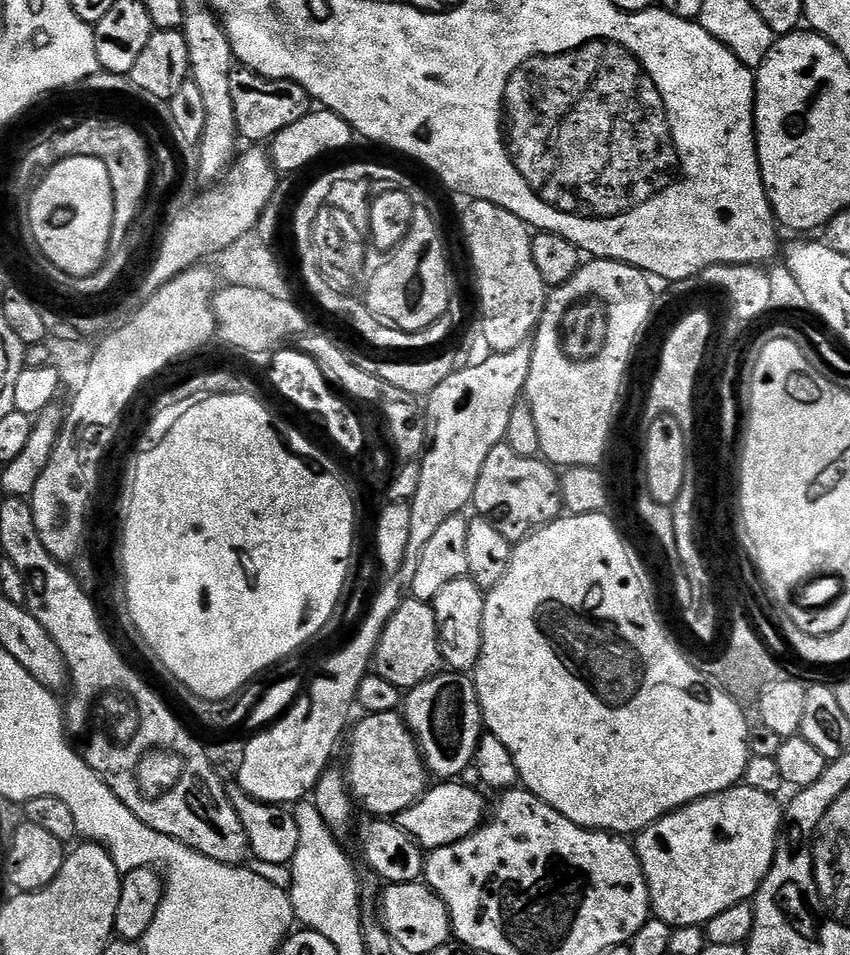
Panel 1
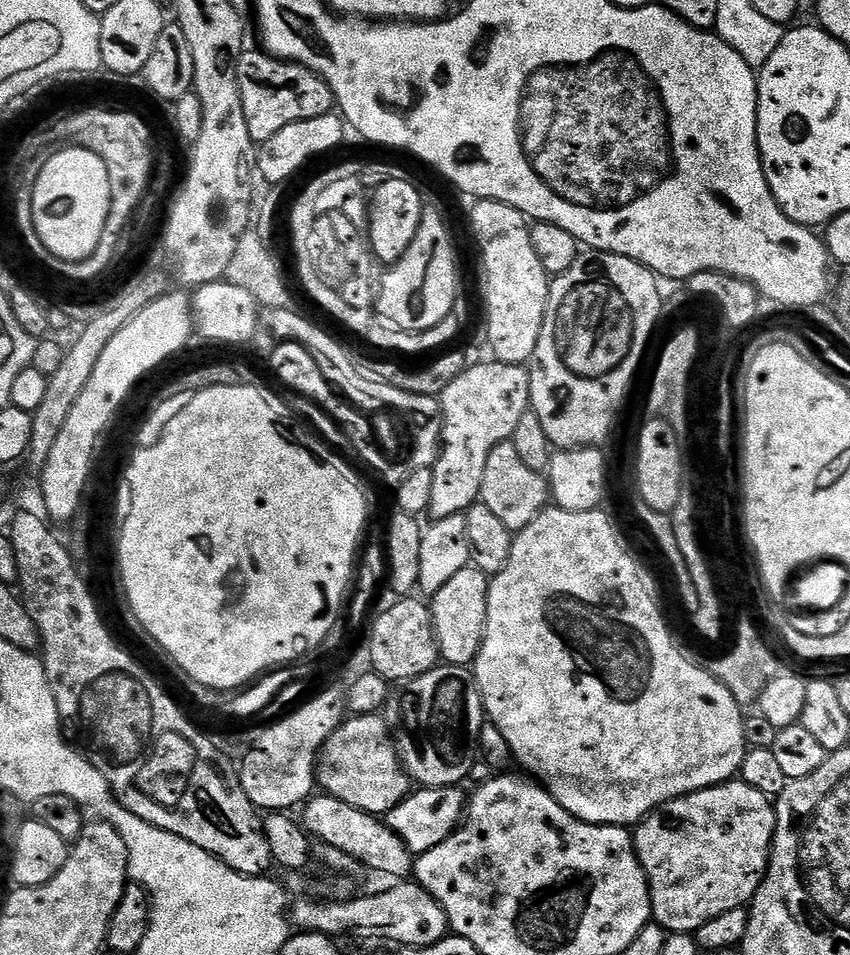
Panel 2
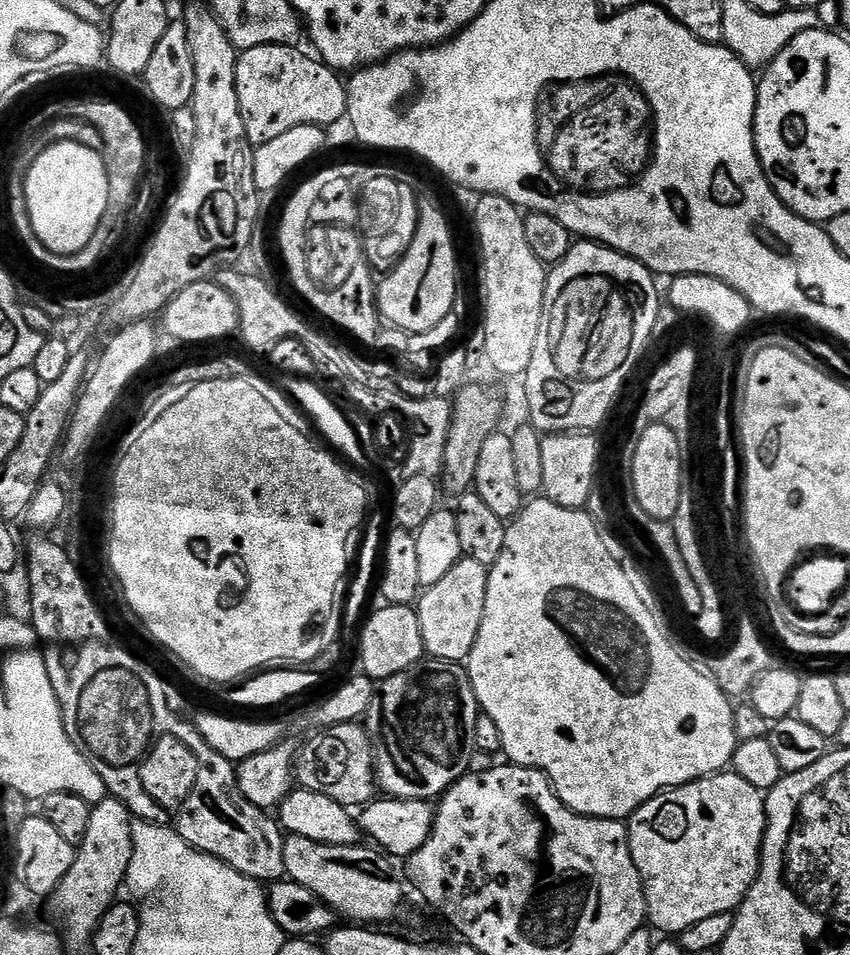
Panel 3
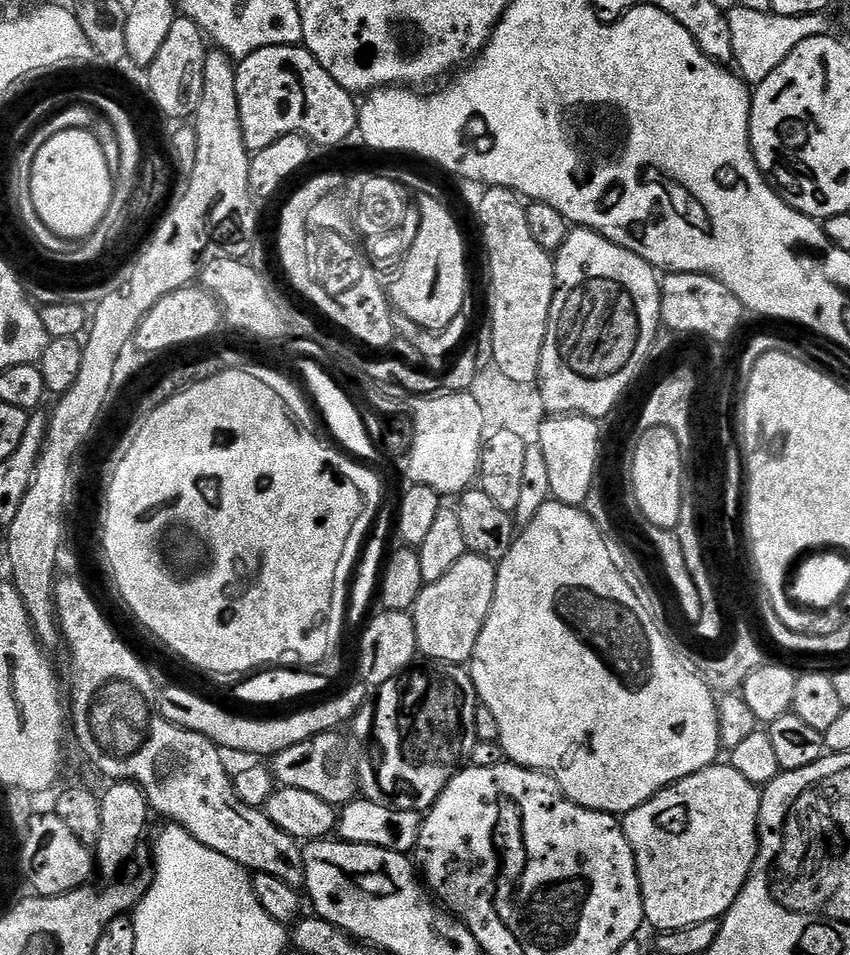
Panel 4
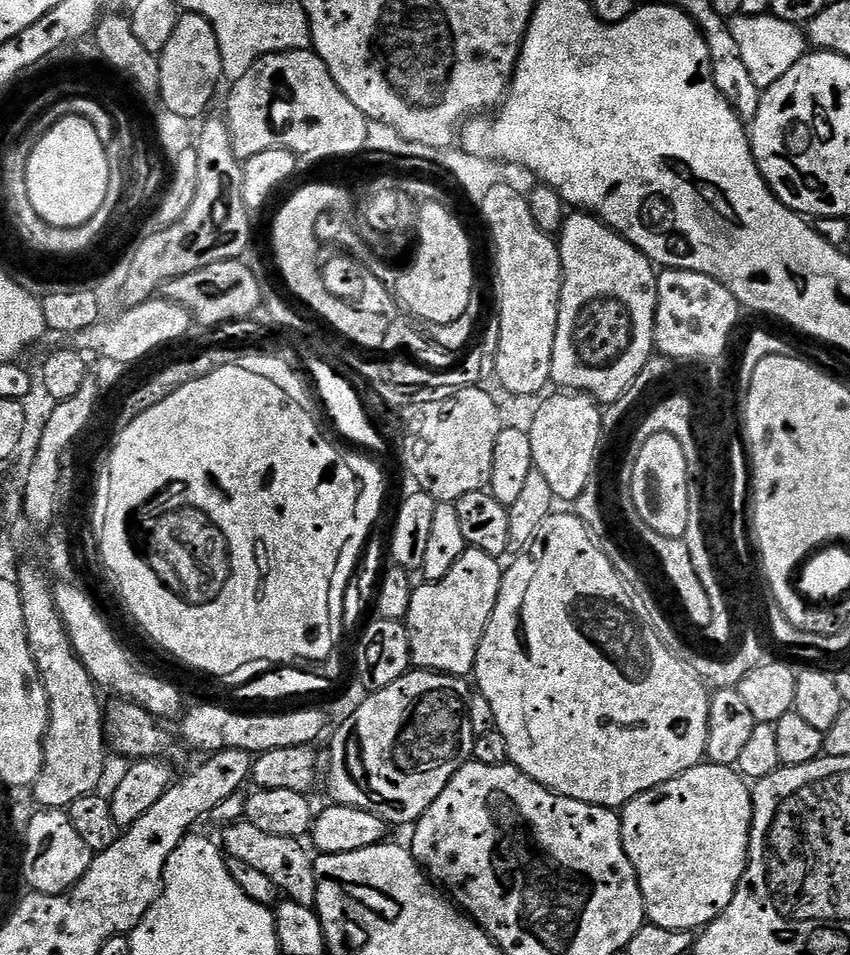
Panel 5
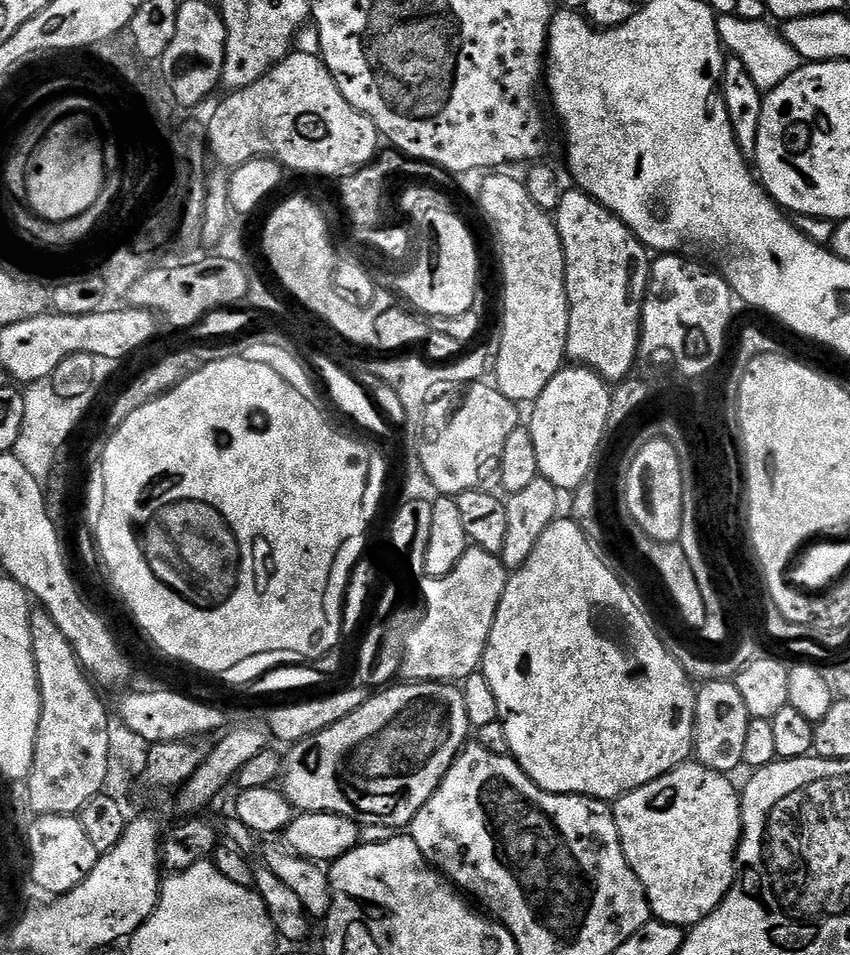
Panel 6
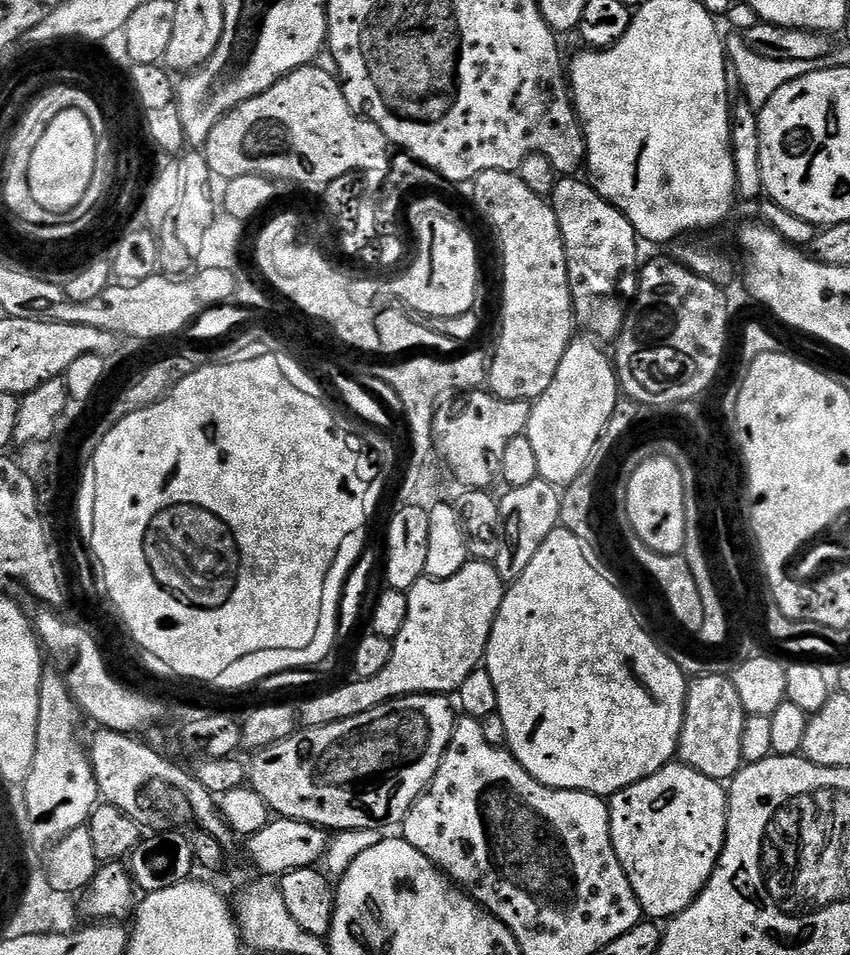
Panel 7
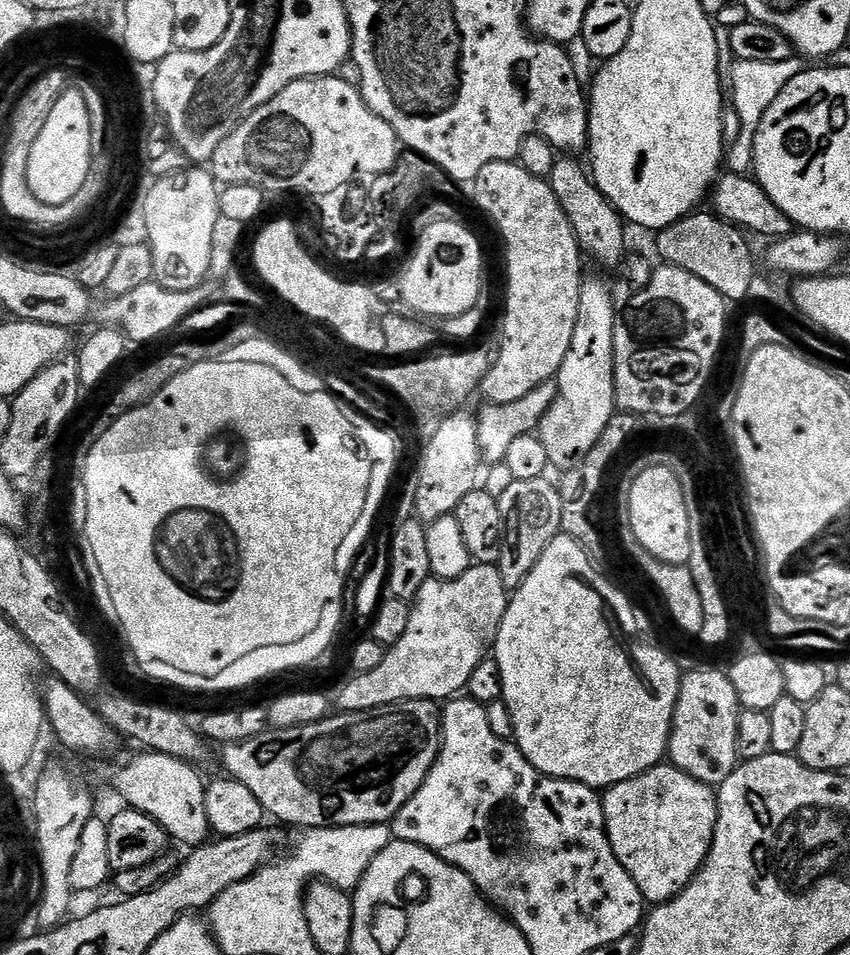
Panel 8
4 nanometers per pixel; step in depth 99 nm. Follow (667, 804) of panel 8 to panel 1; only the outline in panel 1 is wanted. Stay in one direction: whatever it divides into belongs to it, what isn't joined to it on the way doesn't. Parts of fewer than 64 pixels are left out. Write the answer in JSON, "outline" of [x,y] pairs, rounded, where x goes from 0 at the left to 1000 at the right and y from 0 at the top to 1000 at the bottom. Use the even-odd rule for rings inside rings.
{"outline":[[[874,823],[855,825],[839,834],[812,840],[795,850],[786,850],[774,861],[747,876],[748,897],[762,925],[767,941],[766,958],[791,969],[831,970],[849,953],[884,943],[896,928],[913,897],[913,886],[920,874],[920,842],[914,835]]]}

